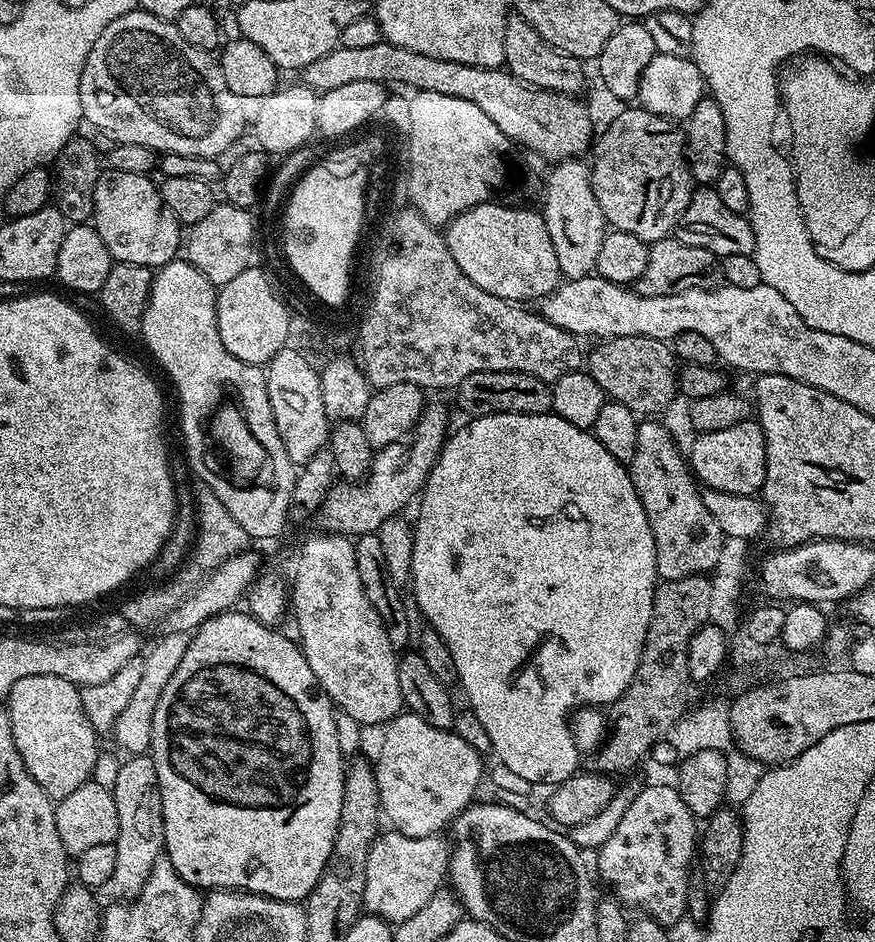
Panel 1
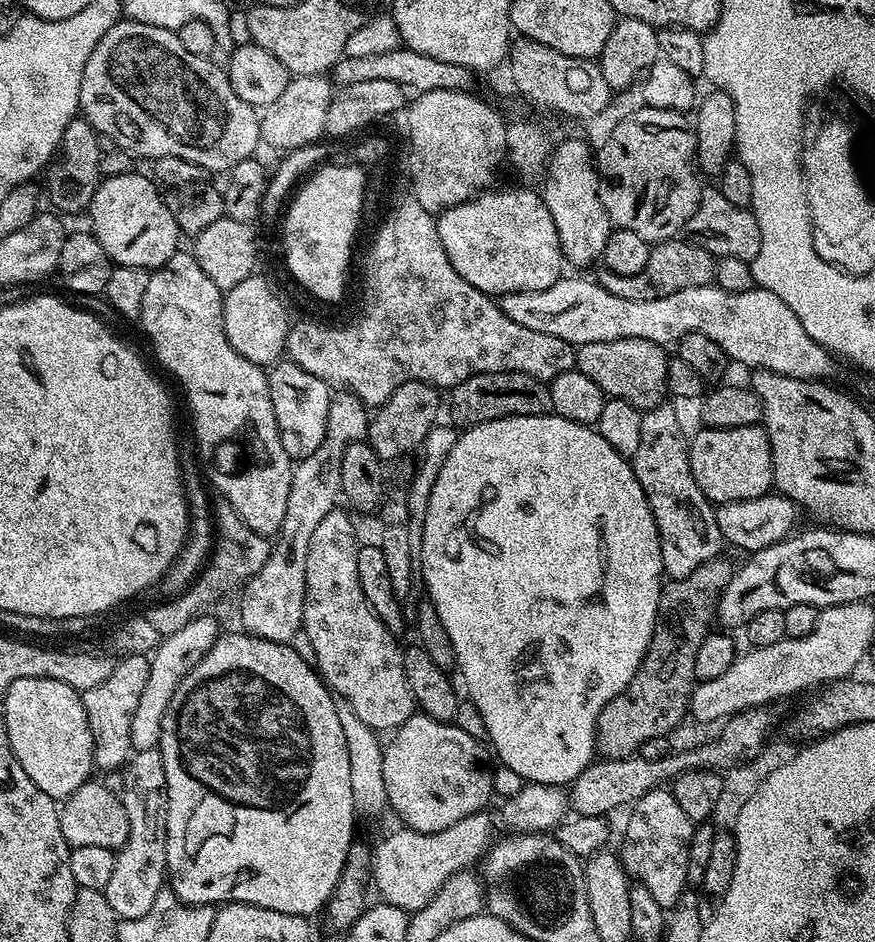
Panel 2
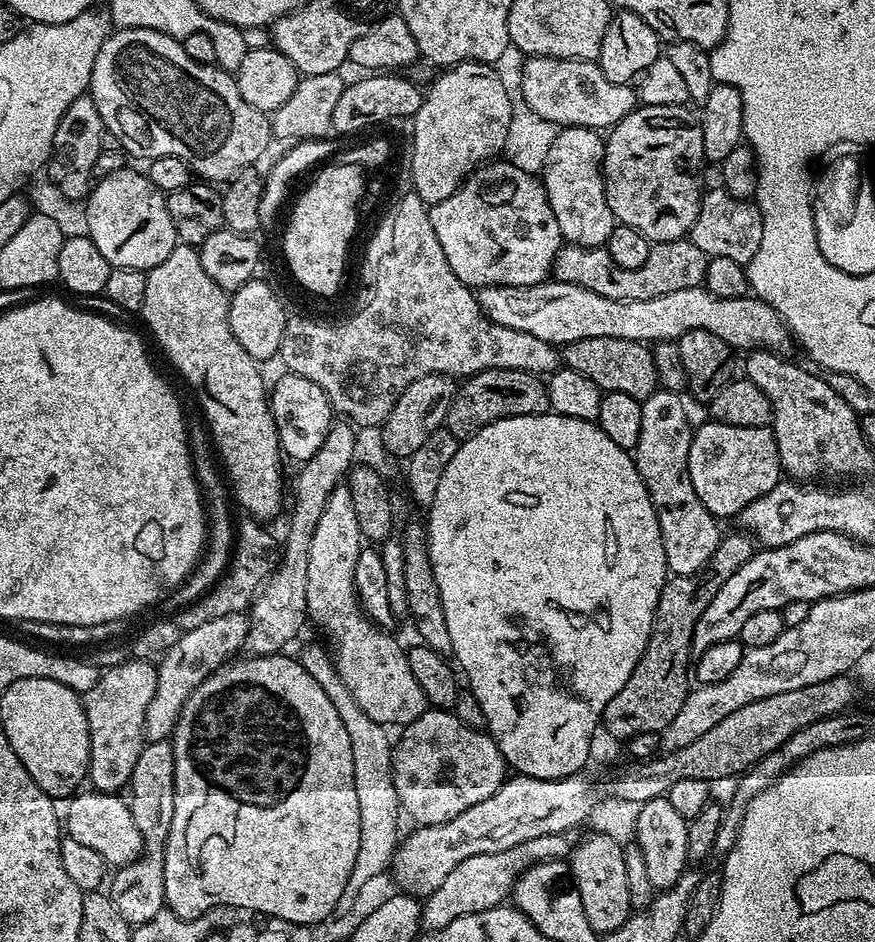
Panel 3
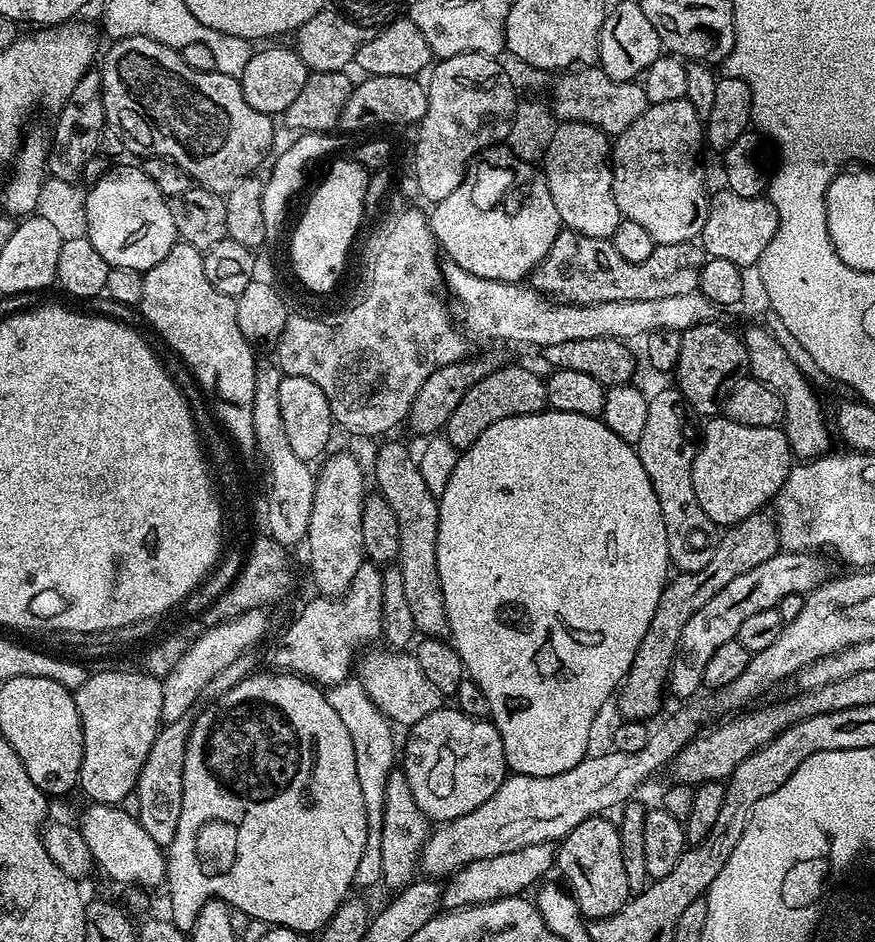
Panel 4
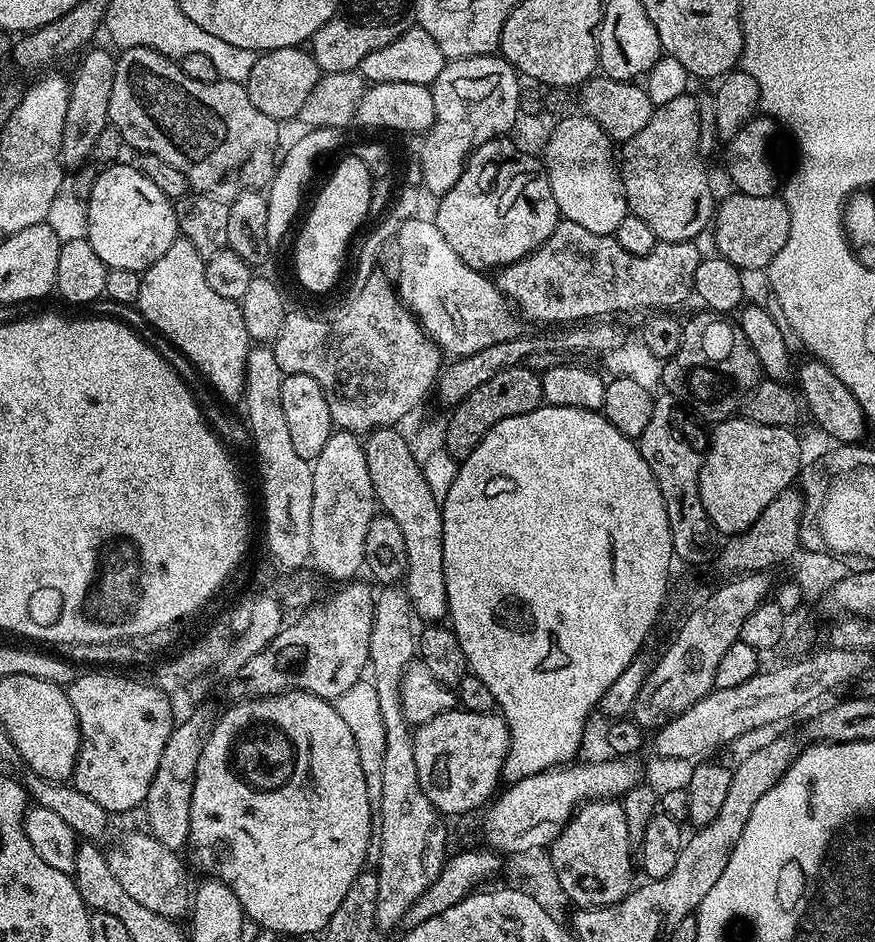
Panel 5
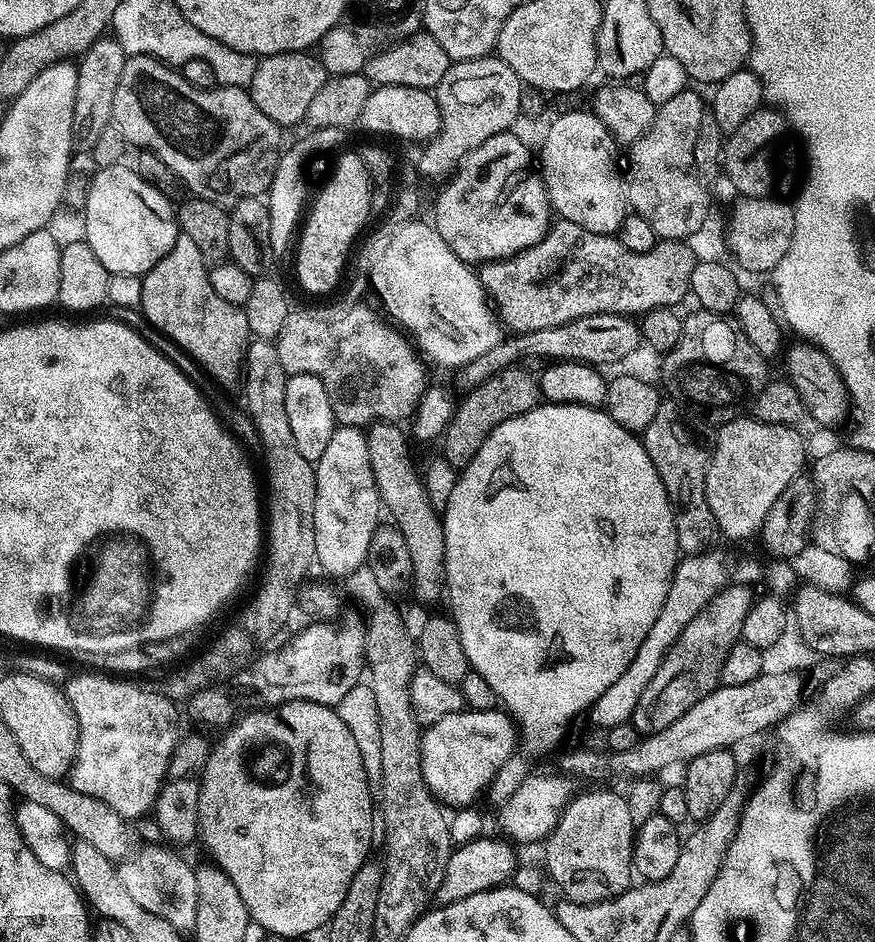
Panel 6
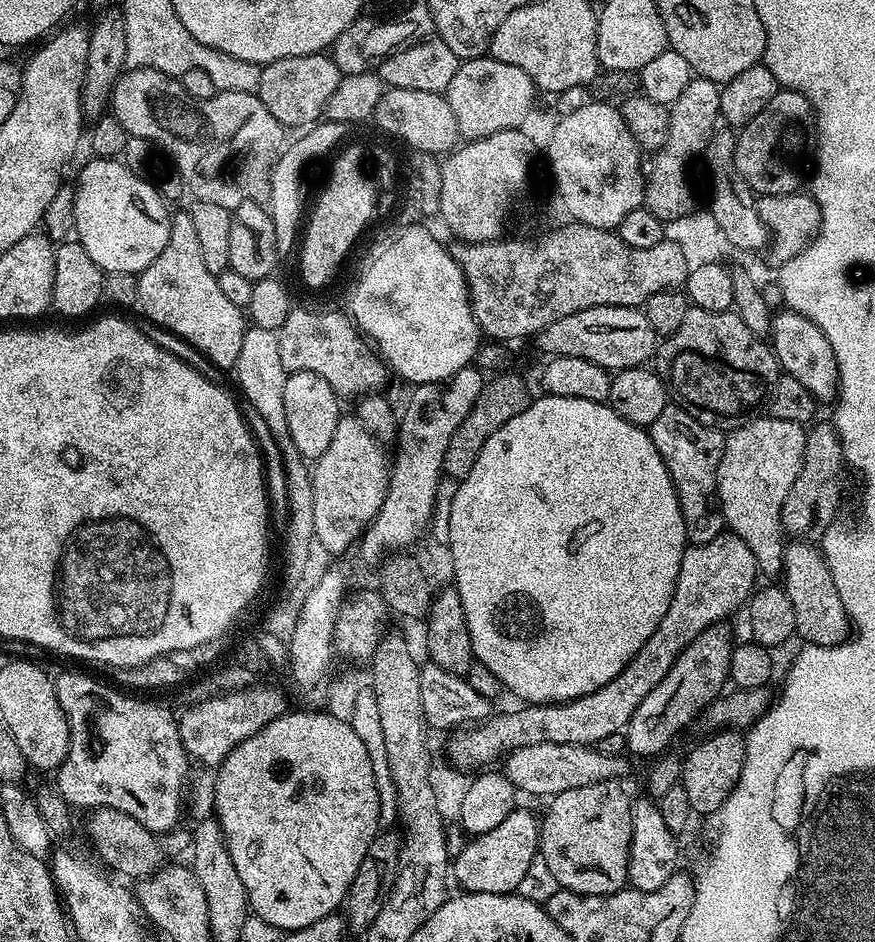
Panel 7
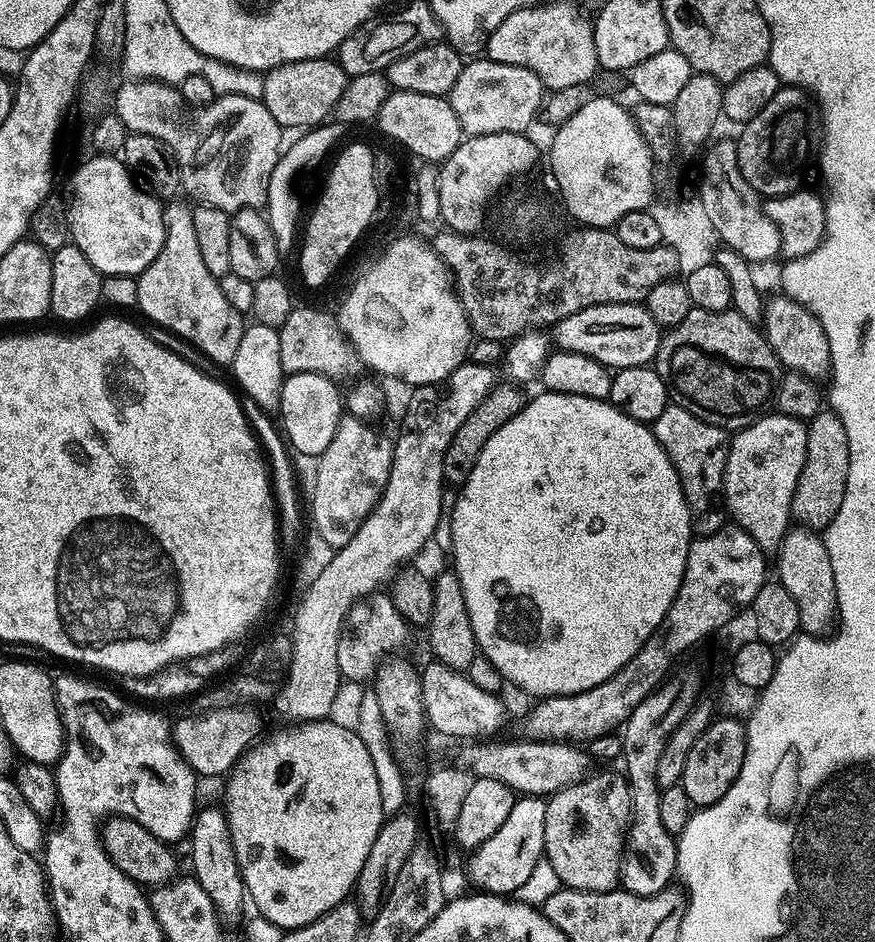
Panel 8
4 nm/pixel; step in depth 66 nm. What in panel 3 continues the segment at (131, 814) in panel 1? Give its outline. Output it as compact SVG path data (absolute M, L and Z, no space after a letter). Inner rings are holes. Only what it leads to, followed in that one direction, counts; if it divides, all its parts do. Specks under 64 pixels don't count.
M171 739L147 741L138 754L138 762L134 762L134 772L126 785L128 809L134 814L134 823L138 825L138 834L142 834L144 851L134 862L117 867L111 877L112 889L110 895L118 914L126 918L126 922L133 926L139 926L150 922L162 911L165 911L164 903L164 847L170 834L170 822L174 822L174 750Z

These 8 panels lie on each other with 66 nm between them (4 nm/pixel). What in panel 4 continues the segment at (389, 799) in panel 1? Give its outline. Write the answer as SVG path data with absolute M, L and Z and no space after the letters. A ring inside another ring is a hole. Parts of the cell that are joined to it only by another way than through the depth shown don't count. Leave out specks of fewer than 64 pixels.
M441 706L434 714L426 714L422 722L411 725L407 732L404 750L402 746L402 770L410 784L410 794L414 794L414 802L418 802L418 810L422 810L429 821L447 822L470 814L470 810L478 810L478 806L482 806L506 779L502 738L491 719L470 718L455 706Z

